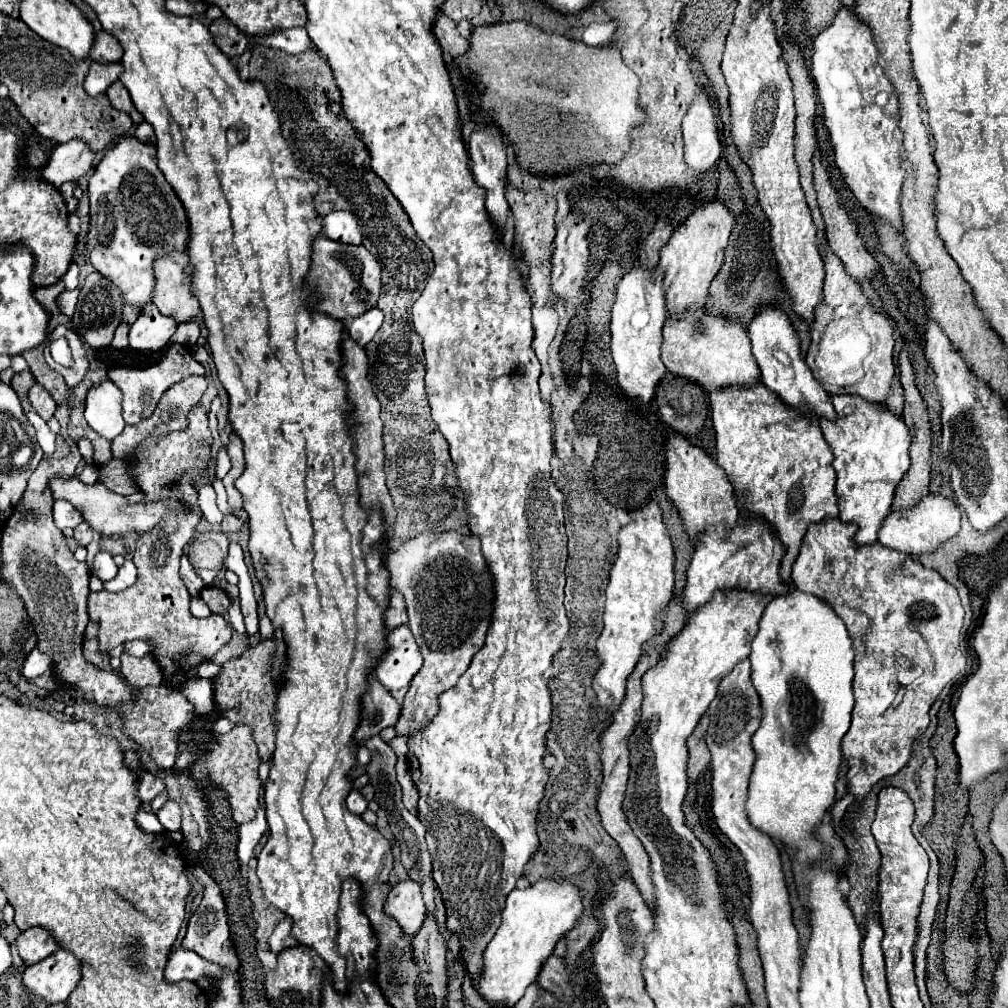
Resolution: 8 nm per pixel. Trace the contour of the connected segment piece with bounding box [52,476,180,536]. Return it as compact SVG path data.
M72 476L72 480L62 480L62 478L54 478L52 480L52 490L54 490L54 496L56 498L66 498L70 500L72 504L76 504L78 508L82 508L84 512L84 520L96 528L98 532L106 534L106 536L126 536L126 534L142 534L142 532L148 532L152 530L160 520L162 516L170 510L170 506L176 504L176 508L180 506L178 502L174 500L166 500L166 502L154 502L154 504L132 504L132 506L124 506L124 498L112 490L108 490L102 482L96 482L92 486L86 486L82 484L76 476Z

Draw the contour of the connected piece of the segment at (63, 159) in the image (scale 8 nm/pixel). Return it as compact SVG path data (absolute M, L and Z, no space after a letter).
M70 140L52 152L48 164L42 170L42 176L46 182L58 188L68 180L78 180L84 176L92 168L94 158L96 154L82 140Z

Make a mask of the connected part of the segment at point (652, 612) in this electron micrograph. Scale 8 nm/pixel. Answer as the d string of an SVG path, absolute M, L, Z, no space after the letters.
M650 500L646 506L632 512L632 522L618 532L618 558L610 570L606 588L604 630L596 642L602 666L594 676L594 690L600 706L612 714L626 694L626 680L636 668L644 642L658 634L660 622L656 614L666 608L674 590L674 546L666 532L660 506Z

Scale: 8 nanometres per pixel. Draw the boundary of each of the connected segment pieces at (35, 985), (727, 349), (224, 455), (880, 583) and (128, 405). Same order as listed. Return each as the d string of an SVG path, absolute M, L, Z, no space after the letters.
M60 948L48 958L44 958L44 962L36 962L34 966L28 966L28 970L24 972L24 986L38 1000L46 1000L48 1004L58 1004L70 996L70 992L76 988L80 978L82 978L82 964L74 954Z
M708 304L702 306L702 310L688 310L682 316L668 316L662 334L662 362L668 372L686 376L702 384L706 390L732 384L746 386L760 380L760 370L750 352L750 338L744 326L730 318L722 318L720 314L710 314Z
M220 448L220 452L218 452L218 464L216 464L216 478L220 478L220 480L222 480L222 478L226 476L228 468L230 468L228 452L226 452L226 448Z
M824 518L824 522L820 524L810 524L808 530L806 530L806 536L802 540L802 546L800 546L800 552L798 552L798 558L792 566L792 580L796 584L798 590L804 590L804 592L810 592L818 598L822 598L824 602L828 602L836 614L844 620L846 628L848 628L848 634L854 642L854 650L856 650L856 662L854 662L854 668L856 668L856 676L854 676L854 710L852 710L852 726L848 730L848 734L844 736L842 740L842 752L844 752L844 758L848 762L848 792L854 796L854 804L858 804L868 792L870 788L886 778L886 776L892 776L896 774L910 758L910 752L912 752L912 742L928 728L928 710L932 706L932 702L938 698L938 694L942 692L942 688L956 676L964 670L966 666L966 656L960 648L960 632L962 632L962 620L964 620L964 608L960 604L960 596L956 592L954 586L950 586L940 574L938 570L930 570L926 566L920 564L918 558L910 558L908 554L902 554L898 550L890 550L886 546L882 546L880 542L874 542L874 546L854 546L854 526L852 522L846 524L842 522L840 518Z
M170 344L168 350L154 362L142 366L142 368L128 368L128 366L118 366L110 368L108 377L120 390L122 390L122 408L124 408L124 420L128 424L138 424L140 420L148 418L162 394L176 382L180 382L186 376L204 376L204 366L198 364L192 356L192 350L188 346L180 344Z

